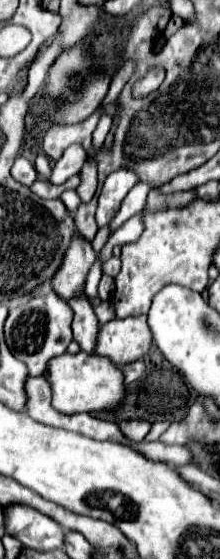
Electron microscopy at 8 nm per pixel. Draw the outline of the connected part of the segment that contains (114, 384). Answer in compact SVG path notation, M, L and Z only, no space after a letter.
M63 353L49 361L47 381L53 387L53 407L61 413L73 415L73 413L93 413L93 411L107 411L115 409L125 399L125 377L119 365L115 365L107 357L99 355L87 355L87 353Z

